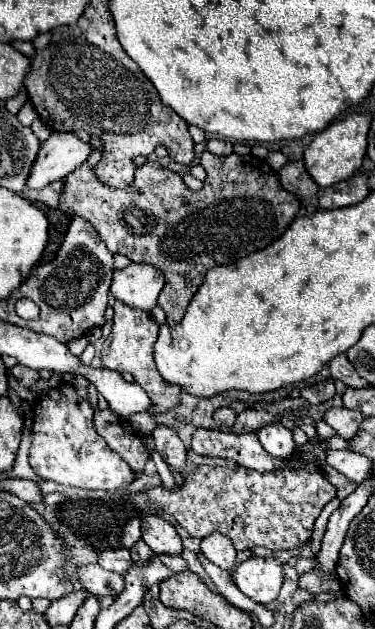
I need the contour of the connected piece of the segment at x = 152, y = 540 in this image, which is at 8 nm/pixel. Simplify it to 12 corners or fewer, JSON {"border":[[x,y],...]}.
{"border":[[159,515],[141,519],[143,541],[153,553],[179,555],[175,527]]}

